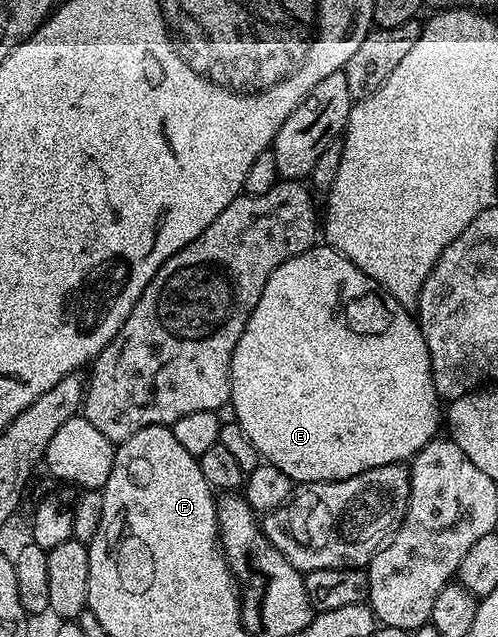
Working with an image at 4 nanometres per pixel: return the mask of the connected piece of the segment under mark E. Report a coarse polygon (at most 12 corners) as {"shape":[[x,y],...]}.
{"shape":[[339,250],[268,276],[229,405],[294,484],[409,463],[417,317]]}

